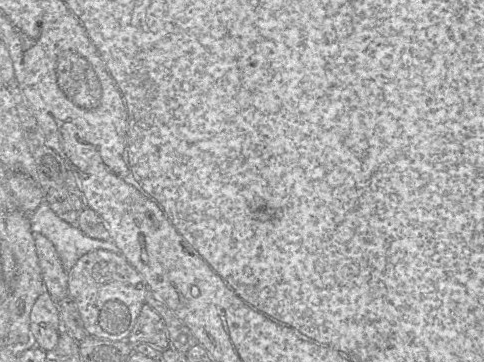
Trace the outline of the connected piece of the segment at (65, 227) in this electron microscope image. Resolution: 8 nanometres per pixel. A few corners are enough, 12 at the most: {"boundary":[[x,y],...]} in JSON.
{"boundary":[[46,203],[29,214],[68,273],[95,250],[120,253],[111,240],[85,235]]}

